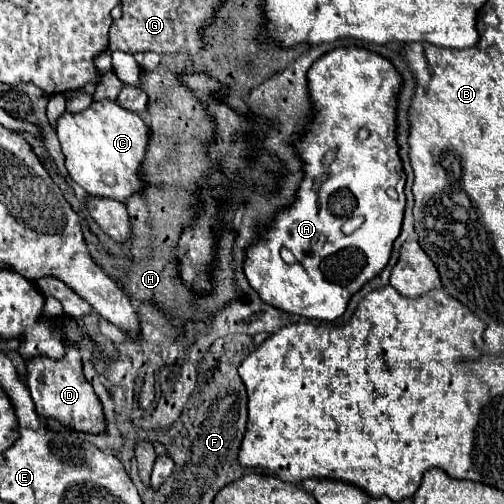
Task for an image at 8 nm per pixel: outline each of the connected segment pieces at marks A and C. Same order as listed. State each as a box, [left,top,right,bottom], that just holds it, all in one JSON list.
[[244,46,406,322],[56,100,148,202]]

